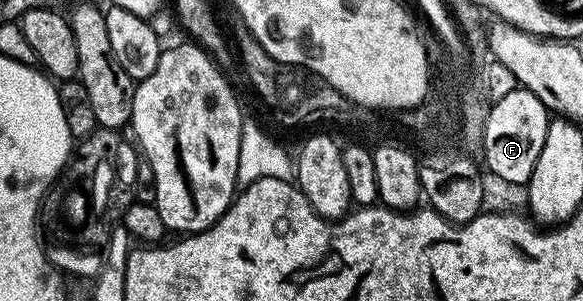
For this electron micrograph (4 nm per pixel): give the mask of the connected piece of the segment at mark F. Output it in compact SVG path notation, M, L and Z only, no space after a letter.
M518 87L511 95L492 102L485 133L484 168L489 168L499 180L509 185L528 186L531 171L535 171L535 159L539 159L539 151L543 151L550 120L551 114L545 104L529 89Z

